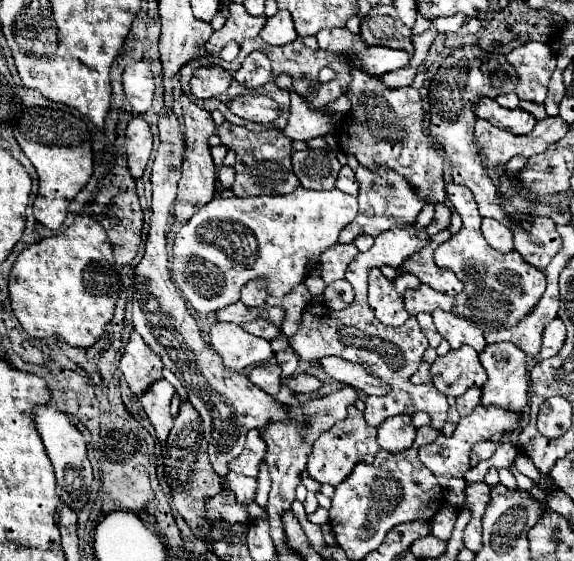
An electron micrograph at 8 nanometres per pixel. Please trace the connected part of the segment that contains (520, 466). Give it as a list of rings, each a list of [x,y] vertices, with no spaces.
[[[518,453],[516,461],[514,461],[514,467],[516,467],[520,473],[524,473],[526,477],[530,477],[534,483],[538,483],[540,477],[542,477],[542,473],[538,473],[538,469],[534,469],[534,463],[532,463],[526,455],[522,455],[522,453]]]

